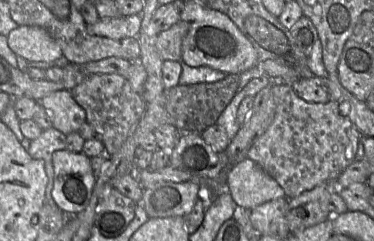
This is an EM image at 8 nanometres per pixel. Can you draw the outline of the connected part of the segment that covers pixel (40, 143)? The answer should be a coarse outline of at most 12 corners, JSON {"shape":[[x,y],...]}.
{"shape":[[52,127],[32,140],[27,151],[44,160],[48,178],[45,201],[52,198],[54,183],[52,154],[66,149],[66,135]]}

